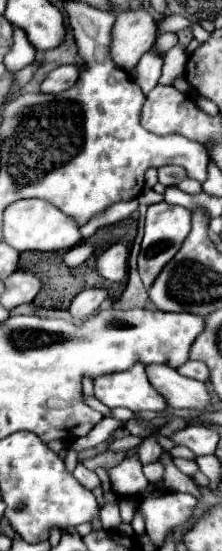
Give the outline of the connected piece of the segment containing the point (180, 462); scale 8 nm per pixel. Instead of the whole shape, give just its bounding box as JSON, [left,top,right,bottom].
[172,458,199,477]

